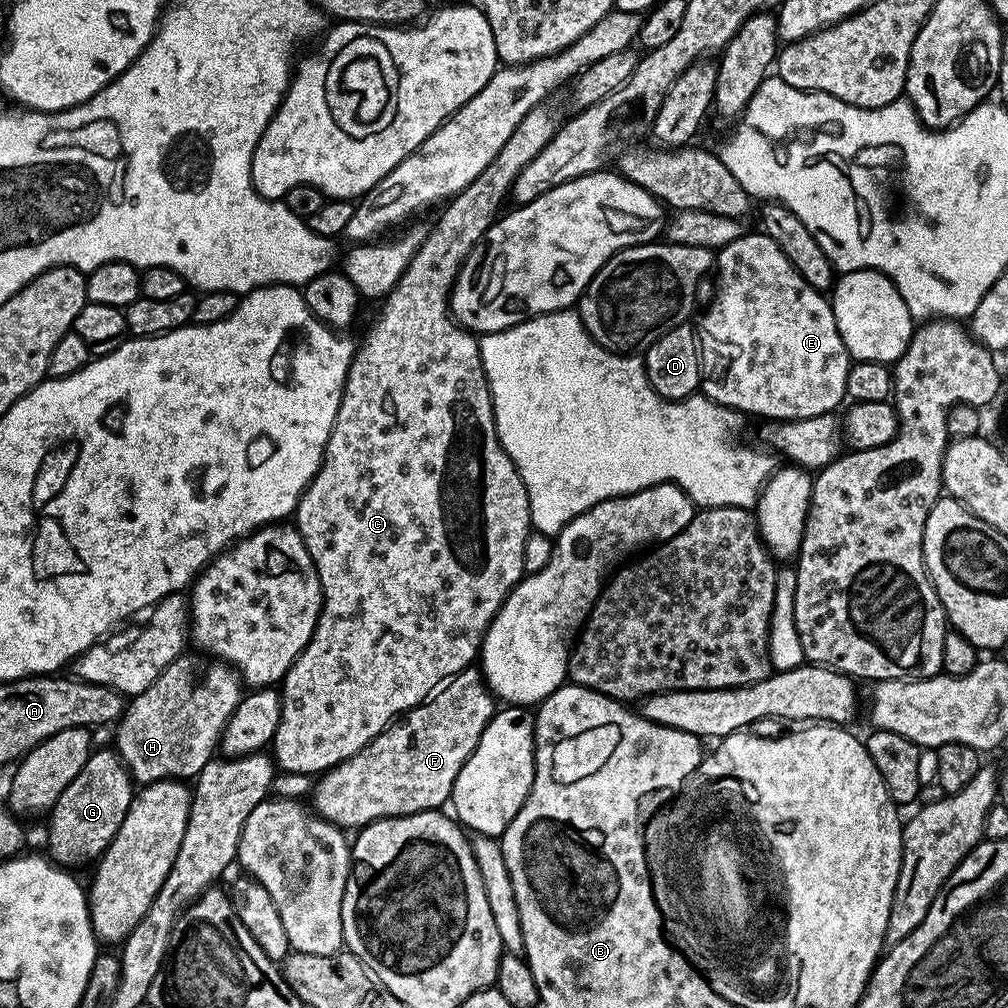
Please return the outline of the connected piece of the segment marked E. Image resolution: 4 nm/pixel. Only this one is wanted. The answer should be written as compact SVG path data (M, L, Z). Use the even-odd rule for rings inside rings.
M756 230L756 232L749 231L743 236L734 238L734 242L730 242L726 247L719 249L714 256L714 277L716 276L716 297L712 300L712 305L704 312L704 317L700 320L700 328L698 324L698 343L705 353L713 352L716 356L725 356L728 359L728 369L725 370L724 376L712 376L703 381L702 392L703 395L707 396L708 399L713 400L715 404L721 404L727 408L734 408L737 412L741 414L747 414L749 417L752 416L765 416L768 422L783 422L785 420L805 420L806 418L814 418L815 416L821 416L827 412L836 412L839 409L840 403L845 403L846 397L844 391L846 390L846 374L850 370L850 366L853 361L850 359L846 346L842 342L842 334L838 334L838 326L834 322L834 314L832 313L832 305L830 303L829 297L823 292L819 292L814 286L810 286L806 282L806 278L802 278L802 274L798 274L798 270L794 270L794 266L790 262L790 258L786 258L786 254L778 246L778 242L774 242L769 236L765 236L763 231Z

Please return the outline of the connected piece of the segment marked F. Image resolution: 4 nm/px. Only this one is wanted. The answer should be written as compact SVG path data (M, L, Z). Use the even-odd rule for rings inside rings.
M479 667L462 669L435 695L389 724L381 736L376 736L362 750L358 750L358 754L323 773L315 781L310 793L311 807L323 820L329 820L331 824L345 830L359 830L375 820L385 820L391 816L409 816L415 812L443 809L449 803L458 770L462 770L466 758L470 758L478 746L482 730L497 710L494 697L484 683L484 673Z

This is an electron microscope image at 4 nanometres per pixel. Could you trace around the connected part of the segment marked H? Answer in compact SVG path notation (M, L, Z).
M181 654L142 694L127 701L124 715L114 728L114 748L137 785L159 780L191 781L217 755L220 735L240 701L242 681L231 664L217 659L208 663L212 664L195 676L195 662L188 654Z

